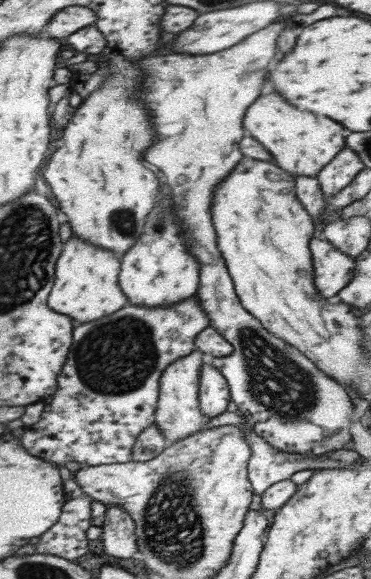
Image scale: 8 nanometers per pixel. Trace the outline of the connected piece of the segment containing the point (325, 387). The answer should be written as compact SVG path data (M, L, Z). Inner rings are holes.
M287 21L271 23L221 53L193 57L147 55L141 59L137 57L133 67L141 73L137 81L137 99L147 105L151 117L149 125L153 127L153 141L147 153L143 153L143 159L149 167L155 165L157 171L161 171L157 175L165 179L165 189L173 199L171 213L179 223L181 239L195 261L199 261L199 285L195 293L199 309L205 311L209 327L233 345L231 355L209 361L227 379L237 415L251 433L281 453L317 459L331 451L353 449L353 439L349 435L353 405L343 387L319 373L293 345L285 345L281 339L267 333L267 329L243 309L227 263L217 249L217 231L211 221L217 185L241 159L237 143L243 135L243 113L261 93L267 65L275 49L275 37L289 25ZM189 67L197 67L195 81L189 77ZM201 69L209 69L213 75L201 81Z

